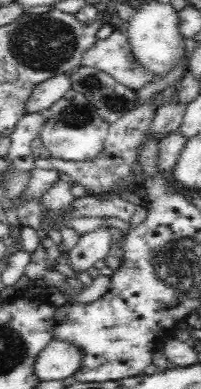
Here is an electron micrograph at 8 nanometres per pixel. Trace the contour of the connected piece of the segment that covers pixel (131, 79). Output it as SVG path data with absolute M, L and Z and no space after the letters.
M112 23L112 28L114 28L113 33L105 39L97 39L97 41L83 54L81 60L81 66L94 67L110 76L113 76L120 84L138 90L142 88L148 82L155 80L157 73L146 69L136 55L134 55L134 50L130 46L128 35L126 32L120 33Z

